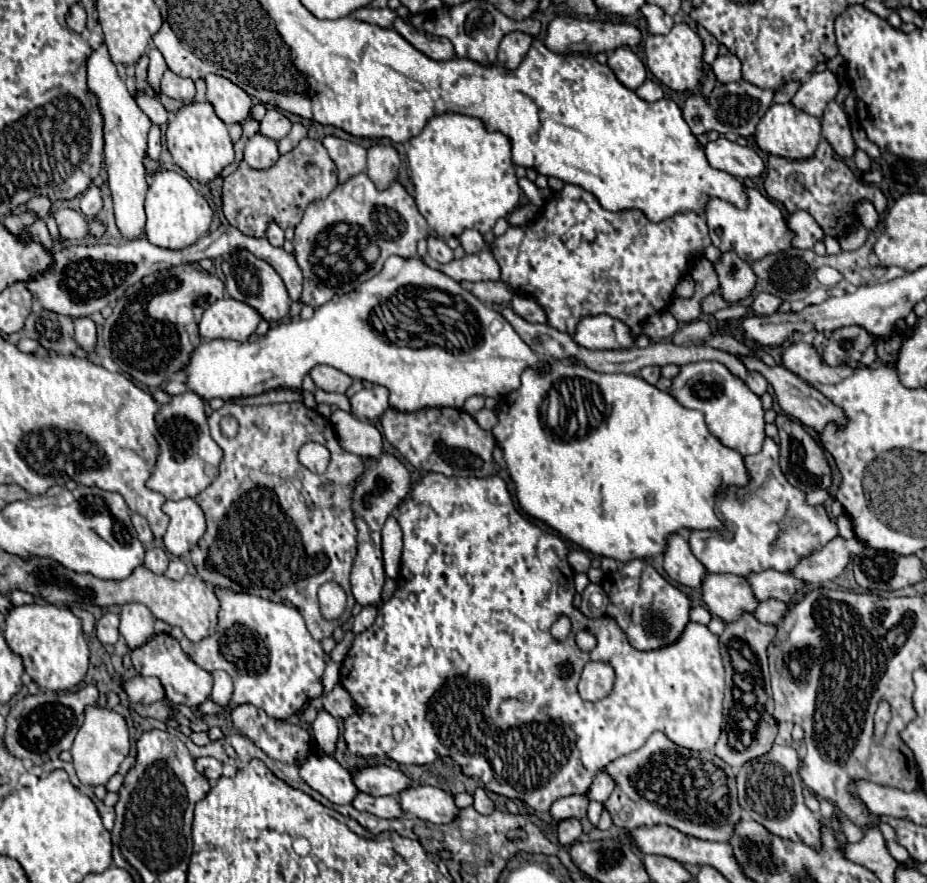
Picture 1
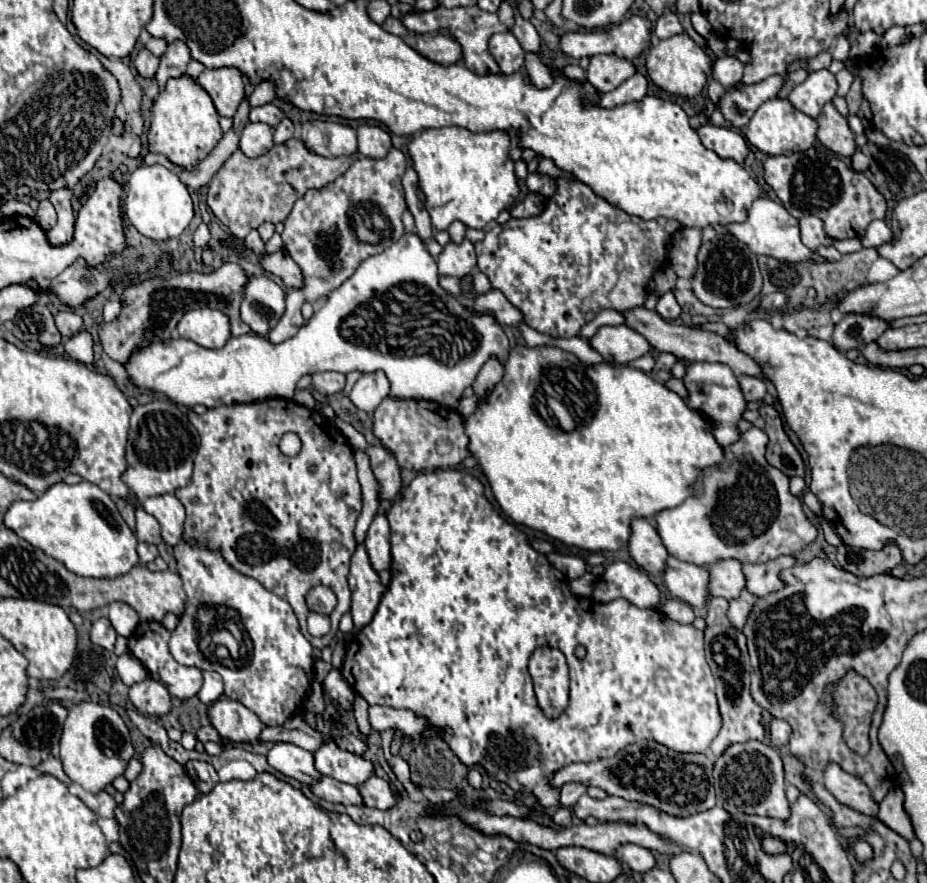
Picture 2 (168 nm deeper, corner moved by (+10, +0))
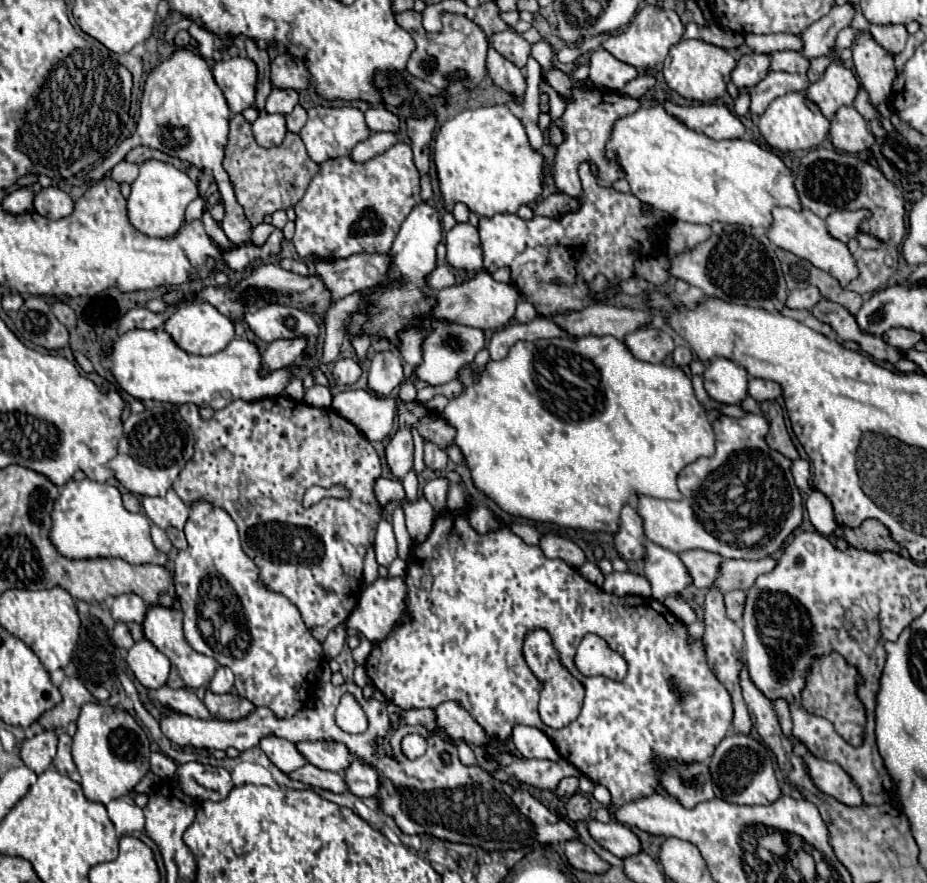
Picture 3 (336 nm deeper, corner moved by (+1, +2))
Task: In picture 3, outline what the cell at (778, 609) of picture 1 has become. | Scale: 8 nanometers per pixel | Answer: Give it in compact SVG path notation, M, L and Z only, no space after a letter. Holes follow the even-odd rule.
M730 591L724 595L724 601L726 601L728 617L734 621L740 621L742 613L744 613L744 605L746 605L746 593L744 591Z

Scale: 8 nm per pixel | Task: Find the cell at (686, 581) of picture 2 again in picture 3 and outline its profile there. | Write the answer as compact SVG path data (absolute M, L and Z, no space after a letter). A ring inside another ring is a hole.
M646 541L644 575L652 585L652 597L658 601L664 601L664 597L672 593L678 595L688 585L692 585L692 575L686 571L682 559L652 541Z

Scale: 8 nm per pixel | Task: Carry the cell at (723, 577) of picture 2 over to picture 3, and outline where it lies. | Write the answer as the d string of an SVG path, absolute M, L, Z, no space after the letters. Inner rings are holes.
M686 551L680 553L680 559L688 567L694 585L700 589L710 589L714 587L714 579L718 575L718 567L722 567L722 557L718 553L710 551Z

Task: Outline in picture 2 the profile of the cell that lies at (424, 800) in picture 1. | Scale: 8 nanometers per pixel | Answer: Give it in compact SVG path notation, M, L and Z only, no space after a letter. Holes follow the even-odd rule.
M371 775L365 783L361 783L359 793L363 797L363 805L377 807L377 809L389 809L389 805L395 805L395 793L391 791L389 783L383 781L377 775Z

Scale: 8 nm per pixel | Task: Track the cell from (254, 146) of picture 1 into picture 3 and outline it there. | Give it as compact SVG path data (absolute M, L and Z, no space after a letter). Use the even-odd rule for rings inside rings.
M264 113L252 123L252 133L254 133L254 139L260 147L266 147L266 149L274 147L284 141L286 121L282 115Z

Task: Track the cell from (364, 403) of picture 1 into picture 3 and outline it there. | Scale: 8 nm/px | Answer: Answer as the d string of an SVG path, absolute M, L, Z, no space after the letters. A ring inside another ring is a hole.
M386 351L386 353L376 353L374 359L370 361L368 369L368 389L374 391L378 397L388 397L392 389L396 389L402 381L402 357Z

